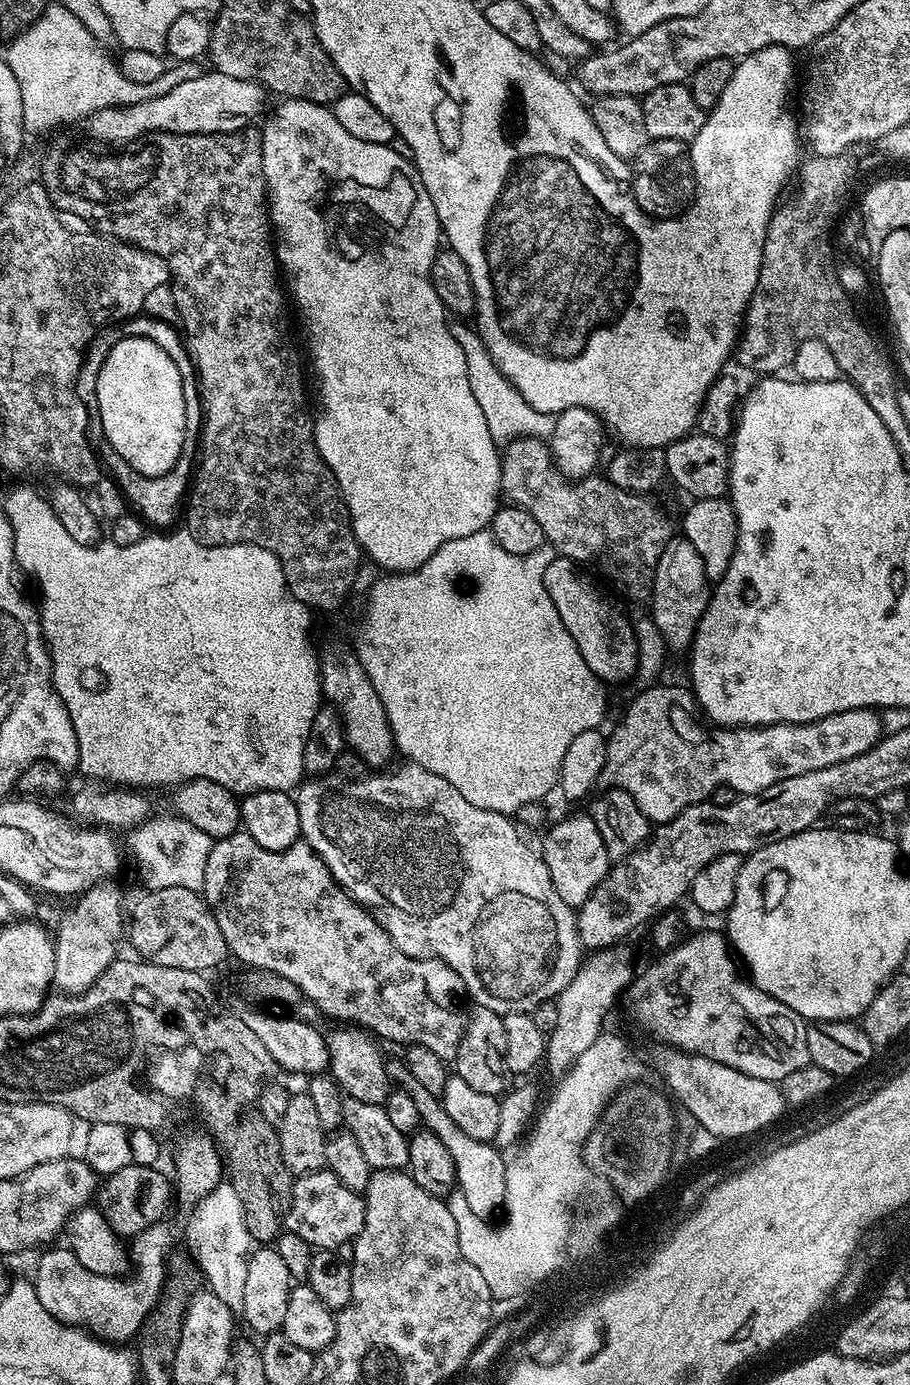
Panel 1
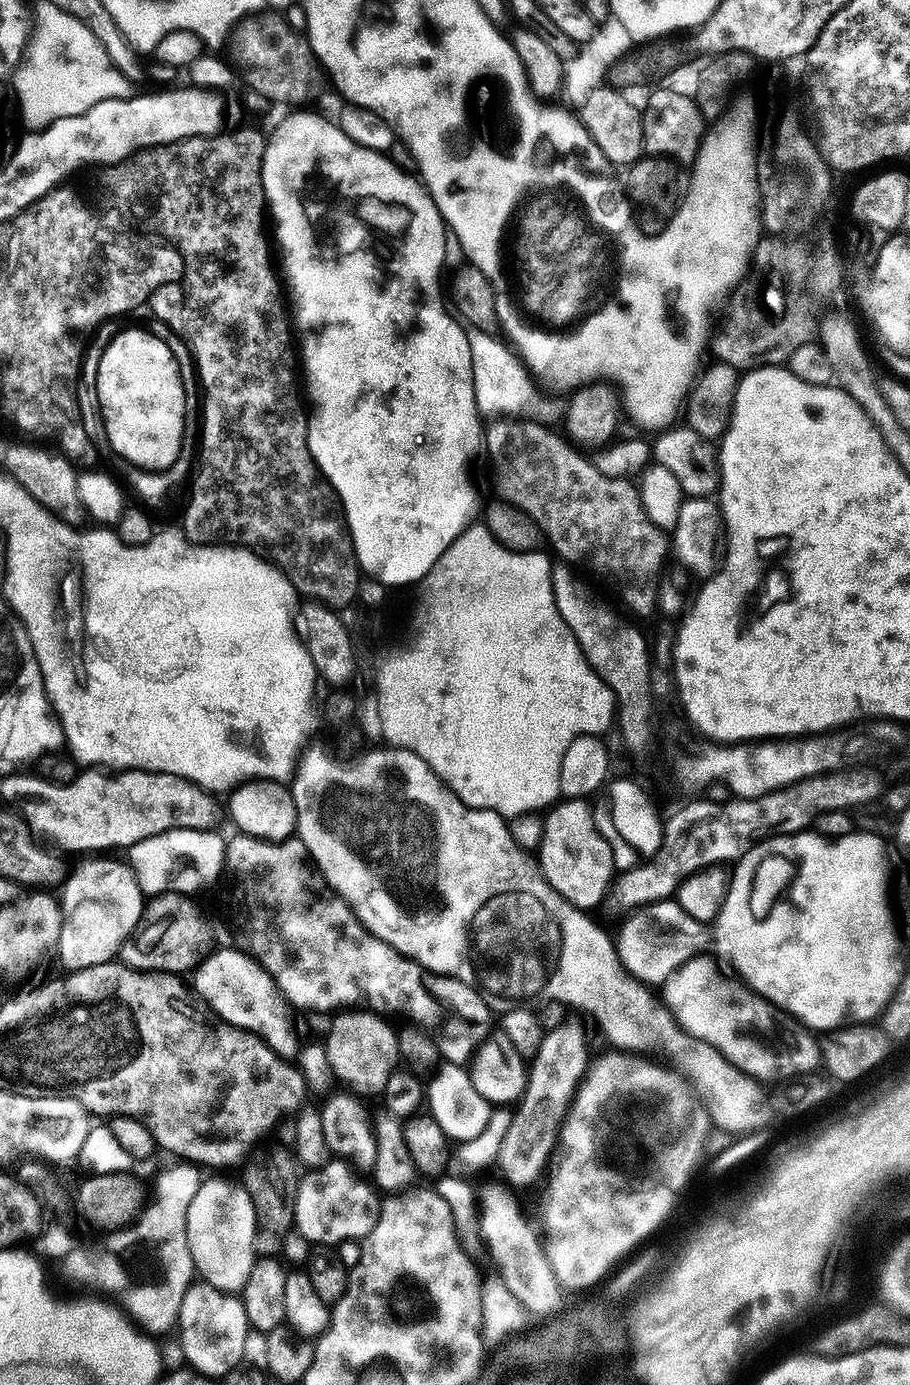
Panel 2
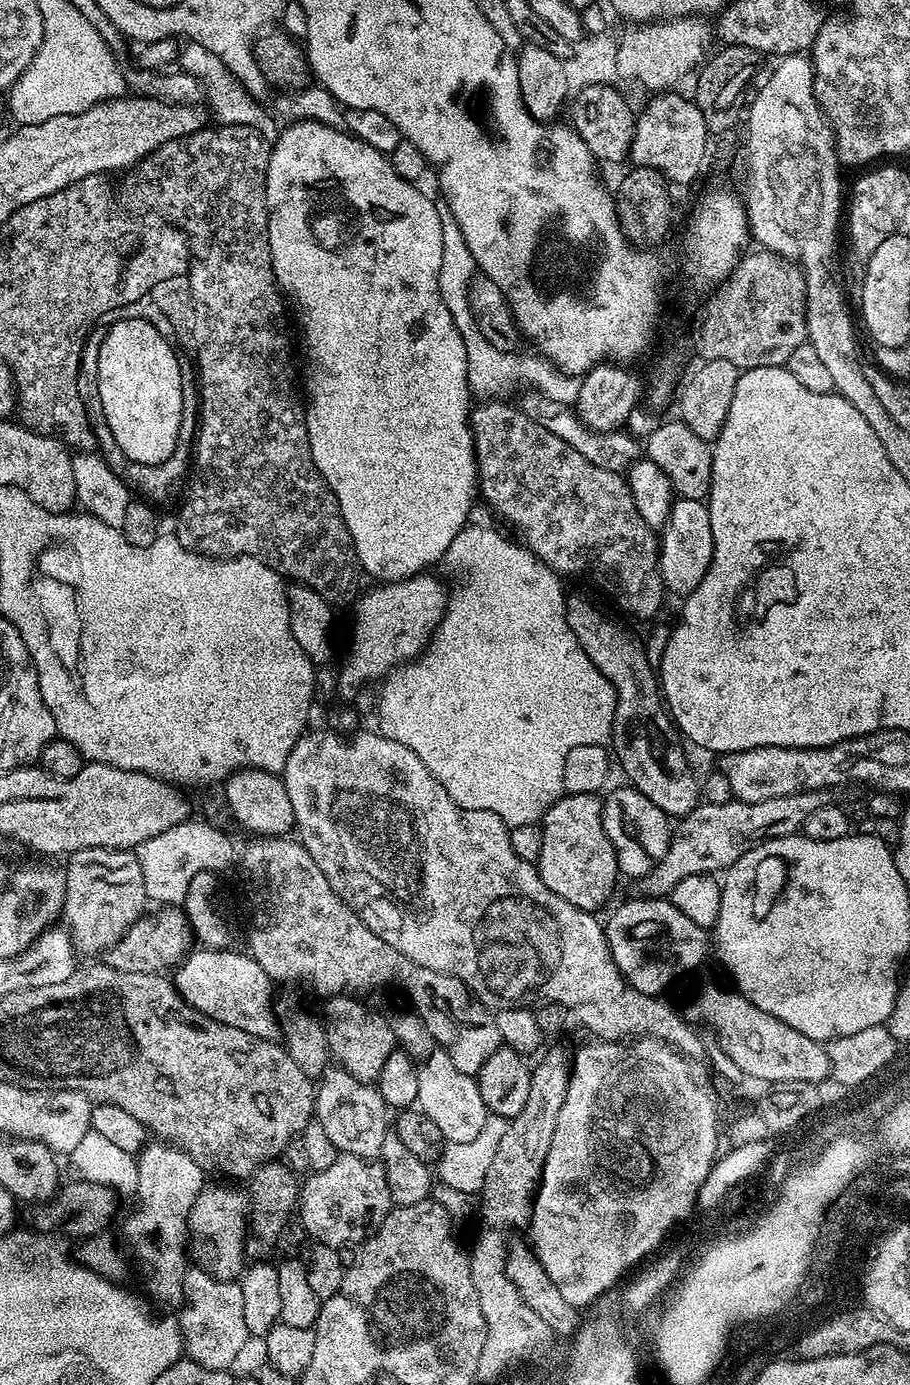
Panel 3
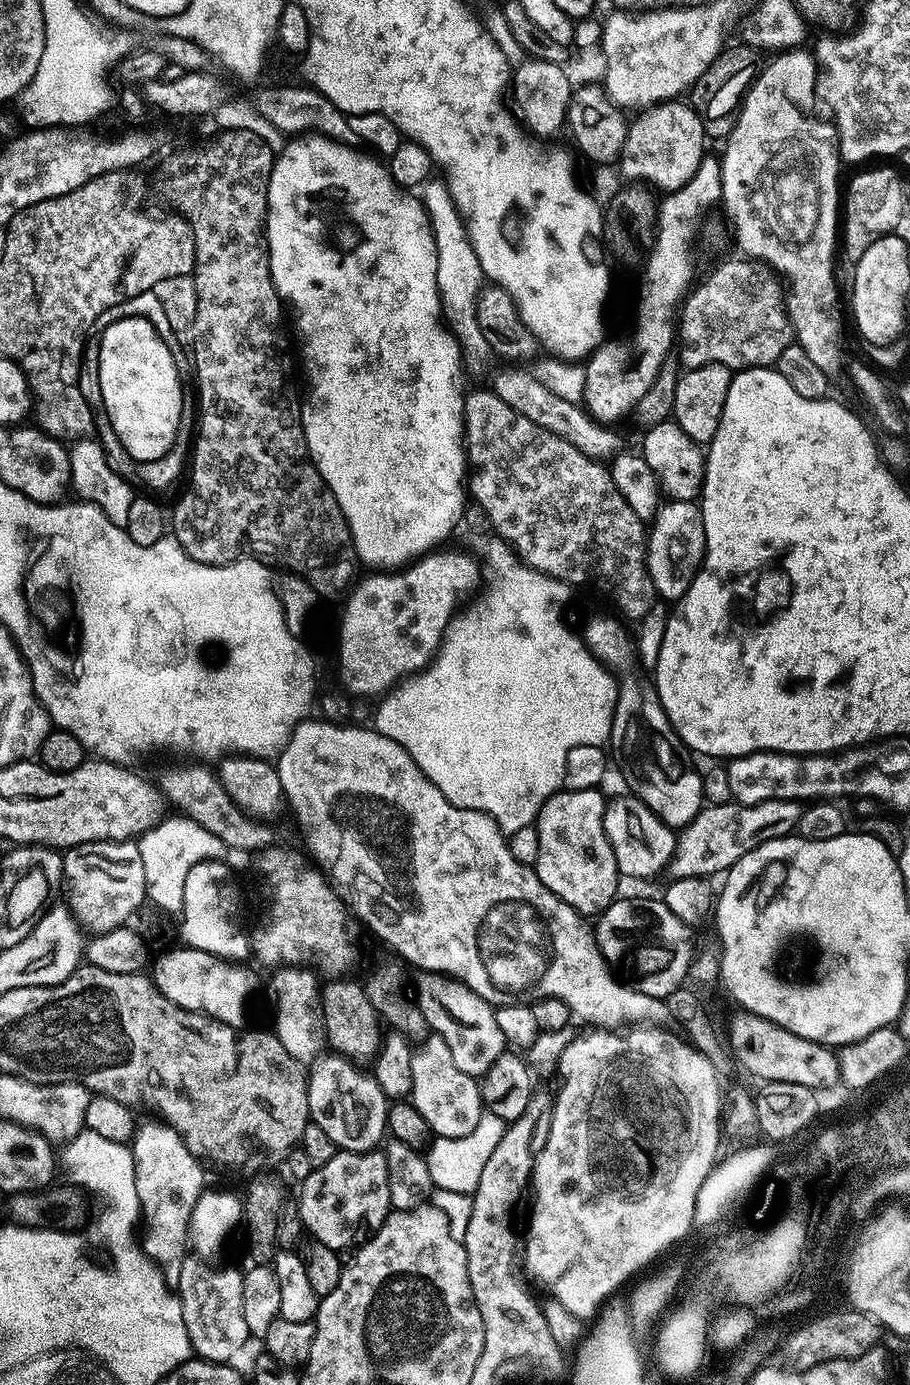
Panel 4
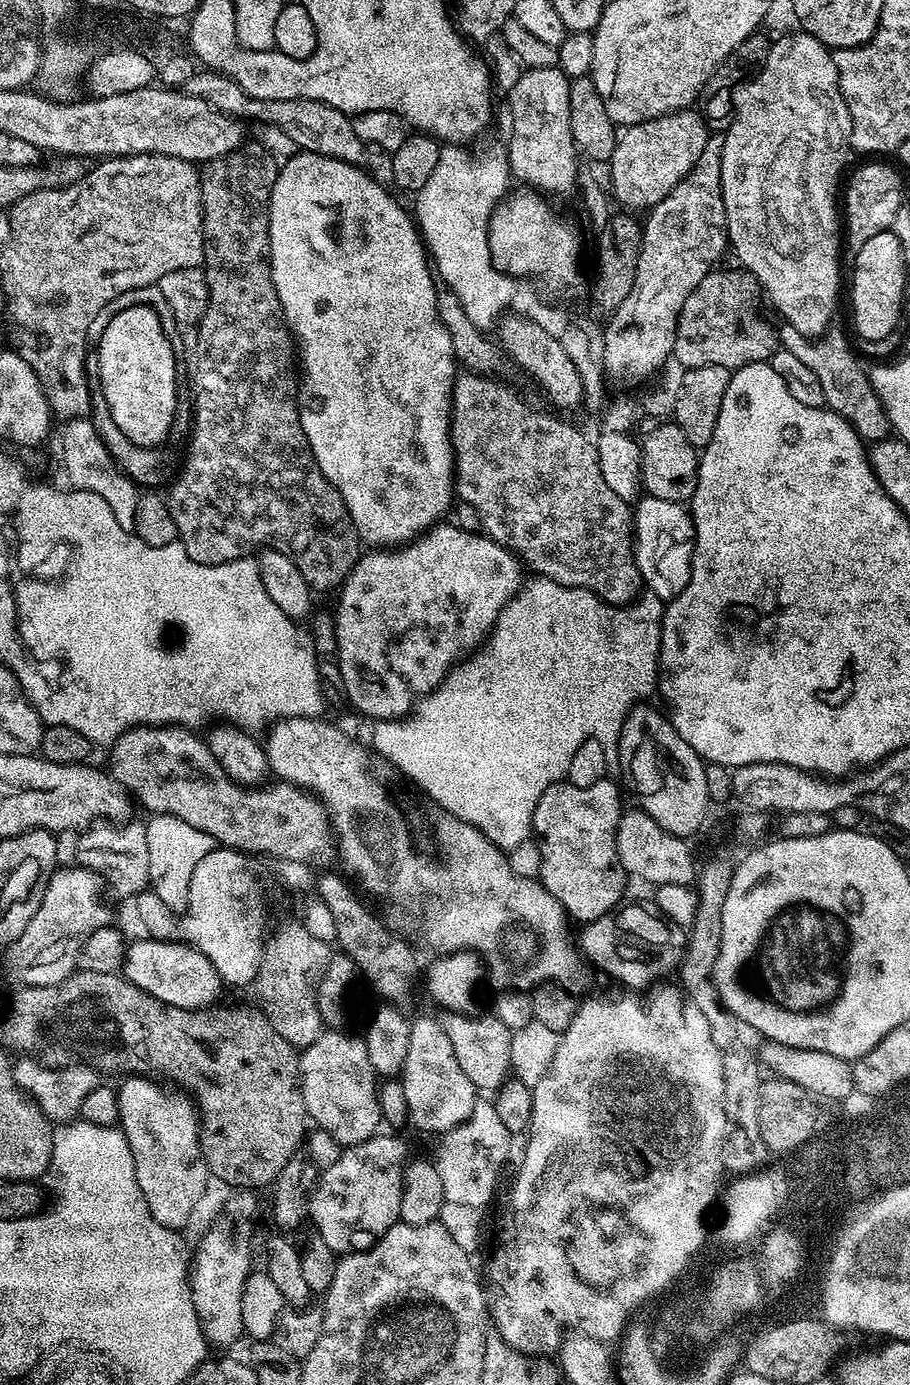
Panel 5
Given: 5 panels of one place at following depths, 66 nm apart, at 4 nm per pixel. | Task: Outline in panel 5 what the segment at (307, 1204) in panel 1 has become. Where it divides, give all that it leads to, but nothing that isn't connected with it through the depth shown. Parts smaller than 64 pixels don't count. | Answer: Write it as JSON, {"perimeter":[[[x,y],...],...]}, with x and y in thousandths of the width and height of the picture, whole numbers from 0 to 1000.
{"perimeter":[[[414,819],[408,820],[402,825],[384,826],[377,830],[367,839],[367,842],[355,844],[351,847],[352,853],[347,855],[347,858],[342,858],[338,865],[338,878],[342,886],[354,891],[358,900],[370,905],[381,905],[384,904],[400,904],[403,901],[410,901],[414,895],[424,891],[433,884],[441,883],[440,871],[442,871],[442,859],[444,858],[444,844],[449,840],[448,826],[444,823],[438,823],[438,819],[426,819],[421,820]]]}

